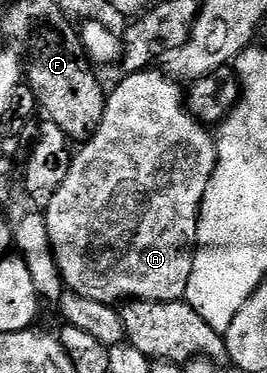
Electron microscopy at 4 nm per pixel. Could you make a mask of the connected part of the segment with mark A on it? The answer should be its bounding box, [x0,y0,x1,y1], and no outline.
[43,71,217,306]

